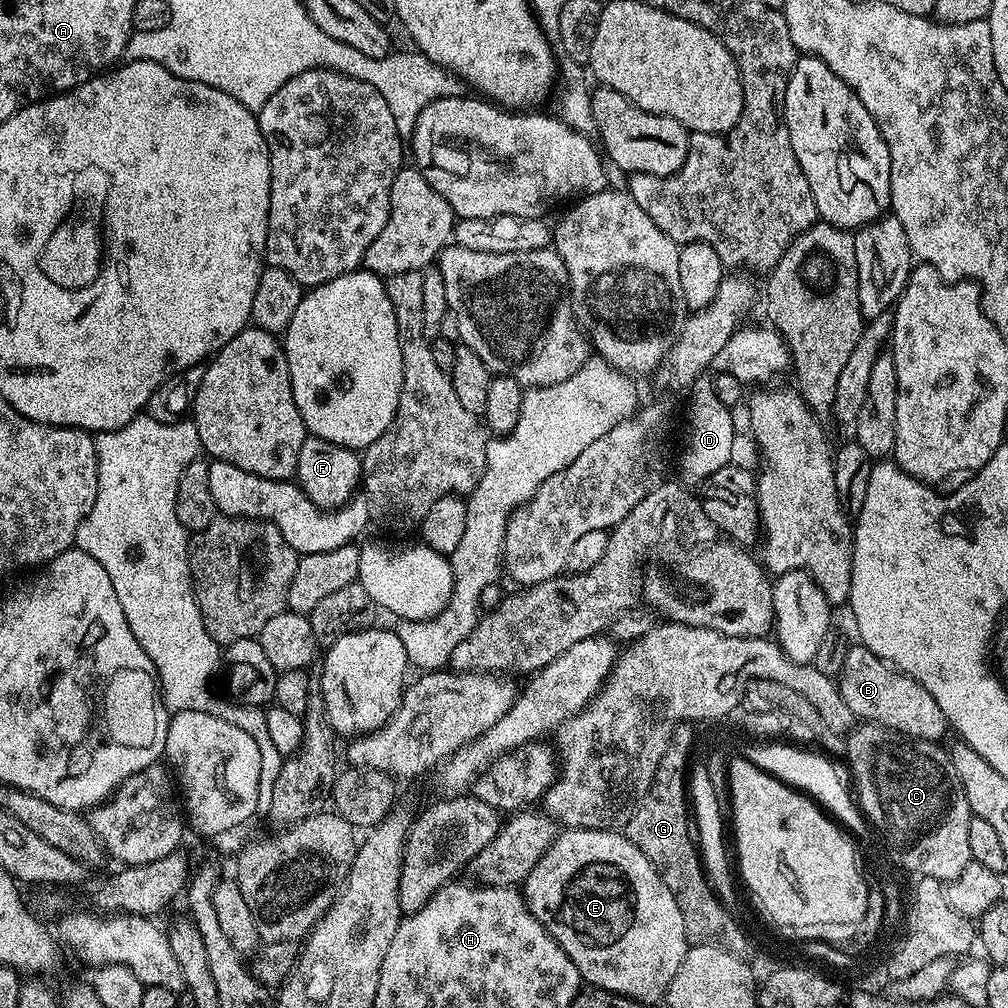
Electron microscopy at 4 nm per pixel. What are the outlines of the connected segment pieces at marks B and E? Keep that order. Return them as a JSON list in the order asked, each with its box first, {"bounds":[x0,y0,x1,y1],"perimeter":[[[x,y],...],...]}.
[{"bounds":[838,642,949,741],"perimeter":[[[856,642],[851,645],[846,654],[846,662],[842,662],[842,670],[838,677],[842,702],[850,706],[853,717],[869,724],[881,724],[883,728],[889,728],[891,732],[901,732],[912,740],[943,741],[944,735],[949,735],[948,719],[938,710],[938,702],[930,698],[927,690],[914,678],[910,678],[905,672],[899,672],[882,658],[878,658],[863,644]]]},{"bounds":[522,828,690,1006],"perimeter":[[[574,828],[561,831],[557,835],[556,841],[546,850],[546,854],[542,854],[538,866],[534,866],[534,870],[530,870],[530,874],[522,885],[522,895],[526,906],[534,914],[534,918],[538,918],[538,922],[542,922],[542,926],[556,939],[558,946],[562,946],[562,950],[566,950],[570,962],[574,962],[574,966],[578,966],[581,981],[585,985],[629,996],[642,1002],[645,1006],[655,1005],[664,999],[670,982],[674,982],[674,974],[678,974],[678,966],[682,966],[682,962],[686,958],[690,941],[682,922],[682,910],[678,910],[678,902],[674,898],[674,894],[670,894],[666,882],[662,882],[662,878],[654,870],[654,866],[648,861],[646,854],[642,854],[642,850],[638,850],[638,846],[634,846],[634,842],[630,842],[623,831],[599,828]]]}]

